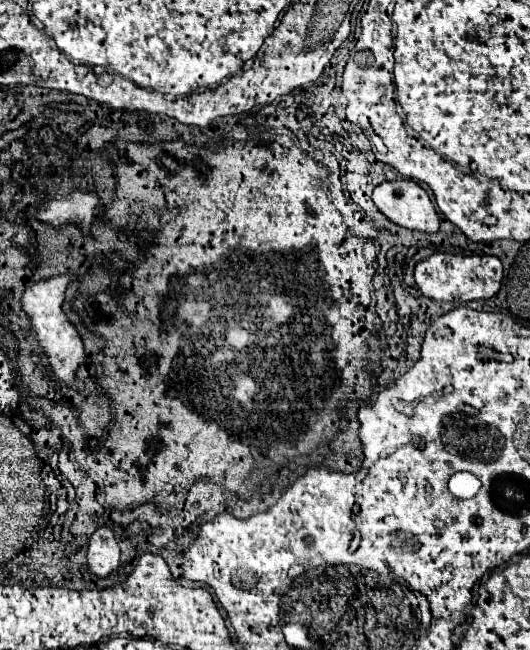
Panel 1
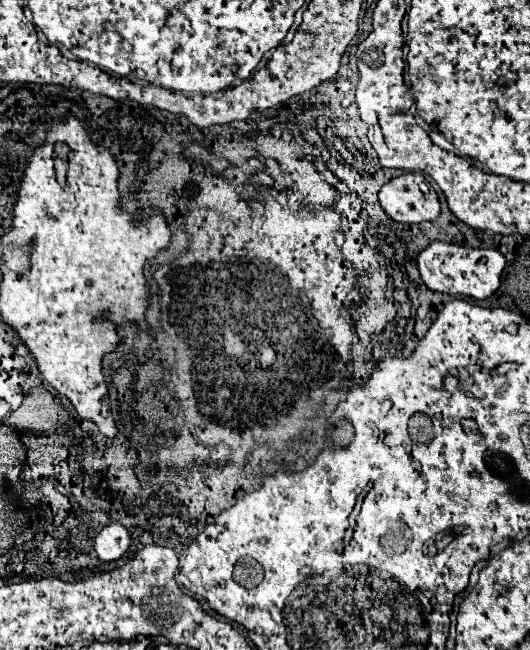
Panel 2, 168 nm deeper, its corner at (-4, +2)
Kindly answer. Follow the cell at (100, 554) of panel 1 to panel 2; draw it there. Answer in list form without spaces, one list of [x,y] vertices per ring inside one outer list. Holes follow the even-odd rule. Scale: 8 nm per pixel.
[[[113,522],[105,526],[97,536],[95,536],[95,552],[101,562],[113,562],[119,560],[131,544],[129,532],[119,524]]]

